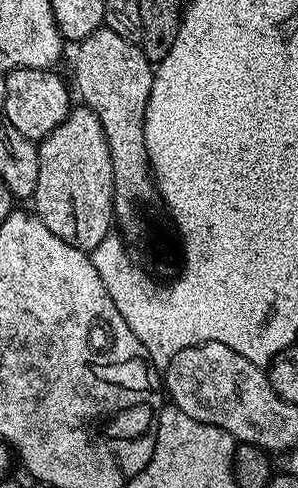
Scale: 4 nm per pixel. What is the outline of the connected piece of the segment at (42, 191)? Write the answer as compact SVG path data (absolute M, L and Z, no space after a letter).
M86 108L72 109L57 128L53 128L38 143L39 167L37 168L37 188L33 195L34 213L65 244L78 250L88 252L97 248L101 240L105 240L112 233L115 205L113 204L113 160L109 156L109 144L105 140L105 132L101 122L93 111Z

